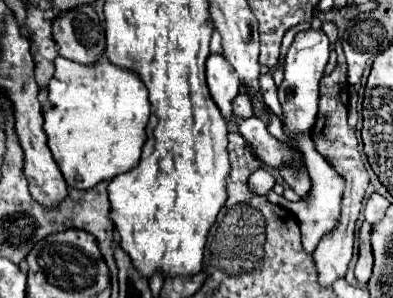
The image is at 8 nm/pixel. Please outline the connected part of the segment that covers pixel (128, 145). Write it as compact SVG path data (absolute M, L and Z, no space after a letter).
M62 56L56 58L56 72L48 84L48 100L42 108L44 130L48 134L48 146L52 156L70 188L90 190L98 182L110 182L114 176L130 172L140 162L142 146L146 142L146 122L150 116L148 90L136 78L134 72L112 66L108 58L102 58L94 66L82 66Z

